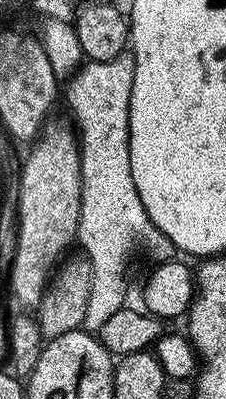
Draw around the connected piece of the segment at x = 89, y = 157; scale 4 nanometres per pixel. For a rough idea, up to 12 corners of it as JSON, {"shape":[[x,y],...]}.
{"shape":[[135,55],[87,60],[66,79],[79,121],[78,245],[92,261],[83,326],[125,305],[142,240],[175,245],[131,175]]}

